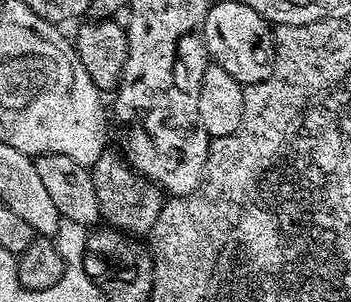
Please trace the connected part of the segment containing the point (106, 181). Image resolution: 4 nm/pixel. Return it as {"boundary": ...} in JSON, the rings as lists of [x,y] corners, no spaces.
{"boundary":[[[112,149],[102,153],[100,159],[90,167],[92,187],[100,203],[102,221],[111,228],[128,235],[146,235],[153,229],[164,204],[164,194],[157,185],[151,185],[146,178],[127,165],[123,156]]]}

